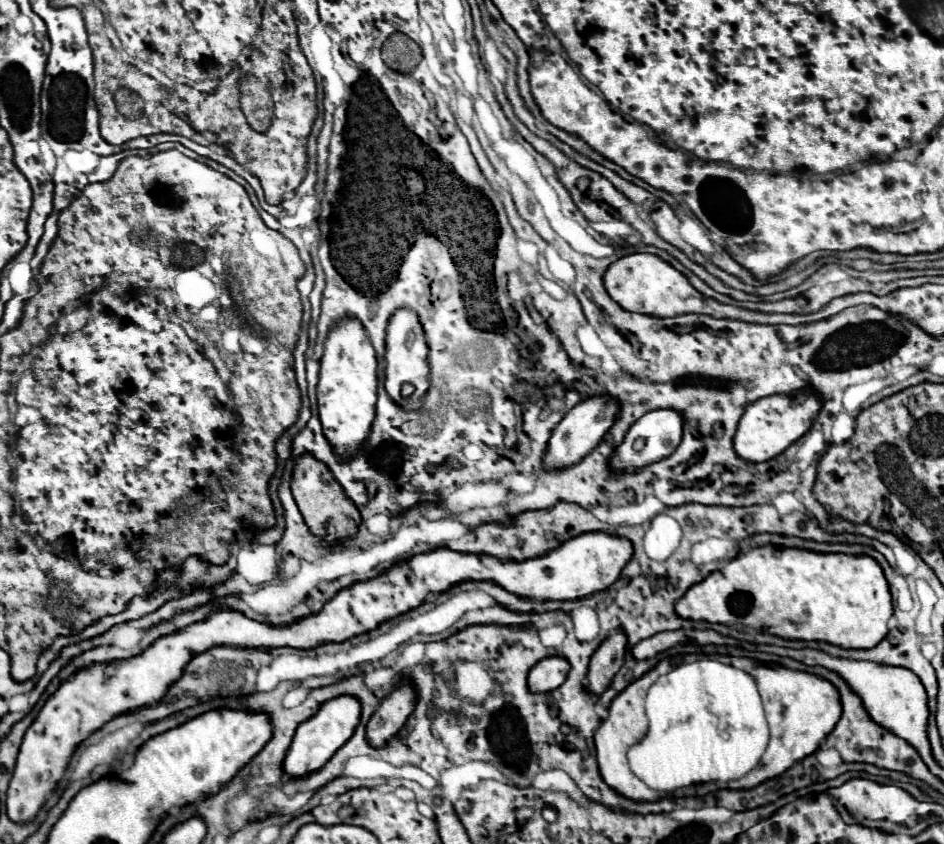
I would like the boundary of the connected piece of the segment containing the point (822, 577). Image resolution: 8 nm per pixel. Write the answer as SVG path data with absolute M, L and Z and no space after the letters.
M763 546L741 552L735 560L721 566L721 570L711 572L703 582L691 586L675 604L675 612L683 620L705 620L727 626L741 624L785 640L817 640L845 650L867 650L885 638L893 606L883 570L869 556L815 554L807 550Z

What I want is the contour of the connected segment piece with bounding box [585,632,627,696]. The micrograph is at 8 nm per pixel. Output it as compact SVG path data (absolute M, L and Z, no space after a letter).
M613 632L607 640L601 642L601 646L595 650L589 662L589 670L587 670L589 684L585 688L587 692L599 696L611 686L613 676L623 666L625 650L627 650L627 642L623 632Z

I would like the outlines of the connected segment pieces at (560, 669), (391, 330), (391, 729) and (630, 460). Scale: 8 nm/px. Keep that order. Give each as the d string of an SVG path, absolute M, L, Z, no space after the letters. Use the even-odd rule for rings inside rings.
M561 656L543 658L529 672L529 678L527 678L529 690L535 694L551 692L565 682L567 672L569 672L569 664L565 658L561 658Z
M405 308L397 310L393 314L393 318L389 320L389 326L387 326L387 354L385 354L385 360L387 360L385 390L393 402L407 406L407 404L419 402L427 394L427 372L429 372L429 368L427 368L425 356L427 356L427 344L425 344L423 328L421 328L417 316ZM403 384L411 384L415 388L415 392L407 400L401 398Z
M407 680L395 688L373 712L367 724L367 742L373 748L383 748L403 728L407 716L413 712L415 692Z
M653 410L641 416L625 434L625 440L613 450L609 458L609 466L613 472L631 472L631 470L641 470L649 464L655 464L663 458L667 458L681 442L681 428L683 428L683 418L675 410Z

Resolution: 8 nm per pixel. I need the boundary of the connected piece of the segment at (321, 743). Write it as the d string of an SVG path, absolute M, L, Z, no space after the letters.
M341 696L341 698L333 698L333 700L325 702L313 718L305 720L297 728L297 732L293 736L293 742L289 746L289 752L283 760L285 776L303 778L305 774L317 772L321 766L325 766L329 762L329 758L353 736L353 730L359 722L359 714L361 714L361 706L355 698Z

